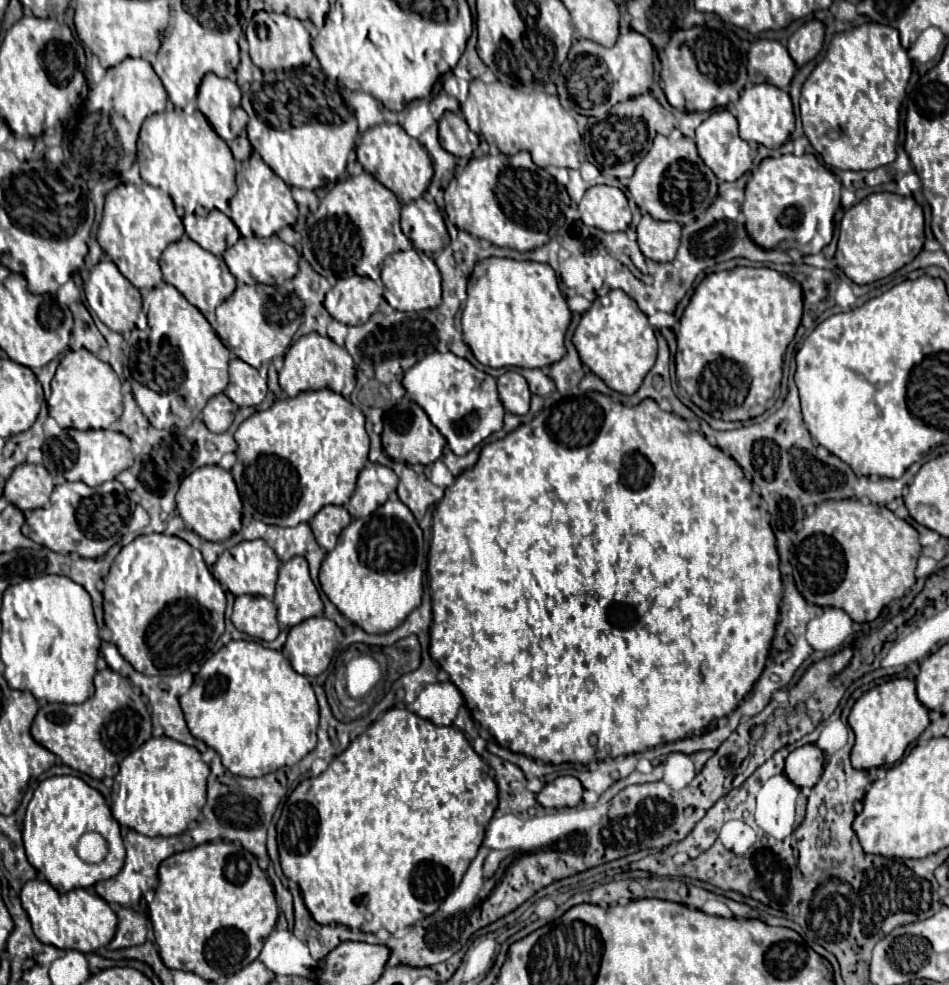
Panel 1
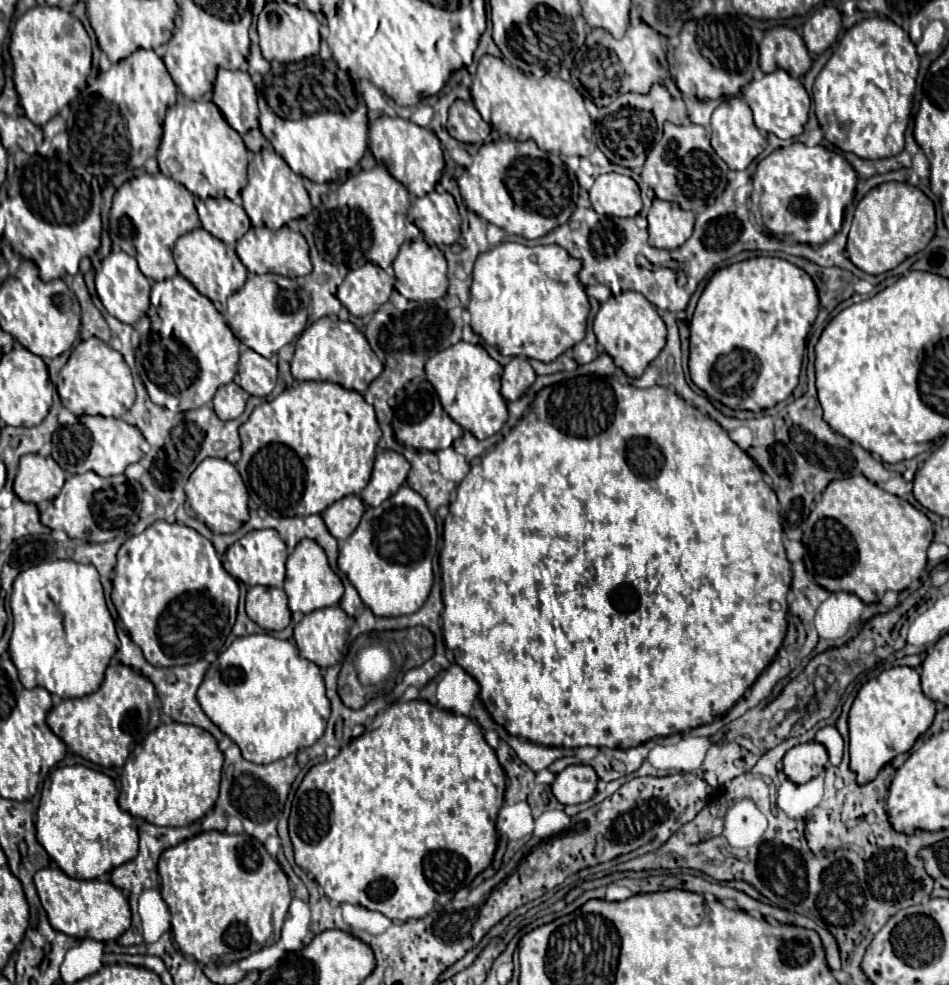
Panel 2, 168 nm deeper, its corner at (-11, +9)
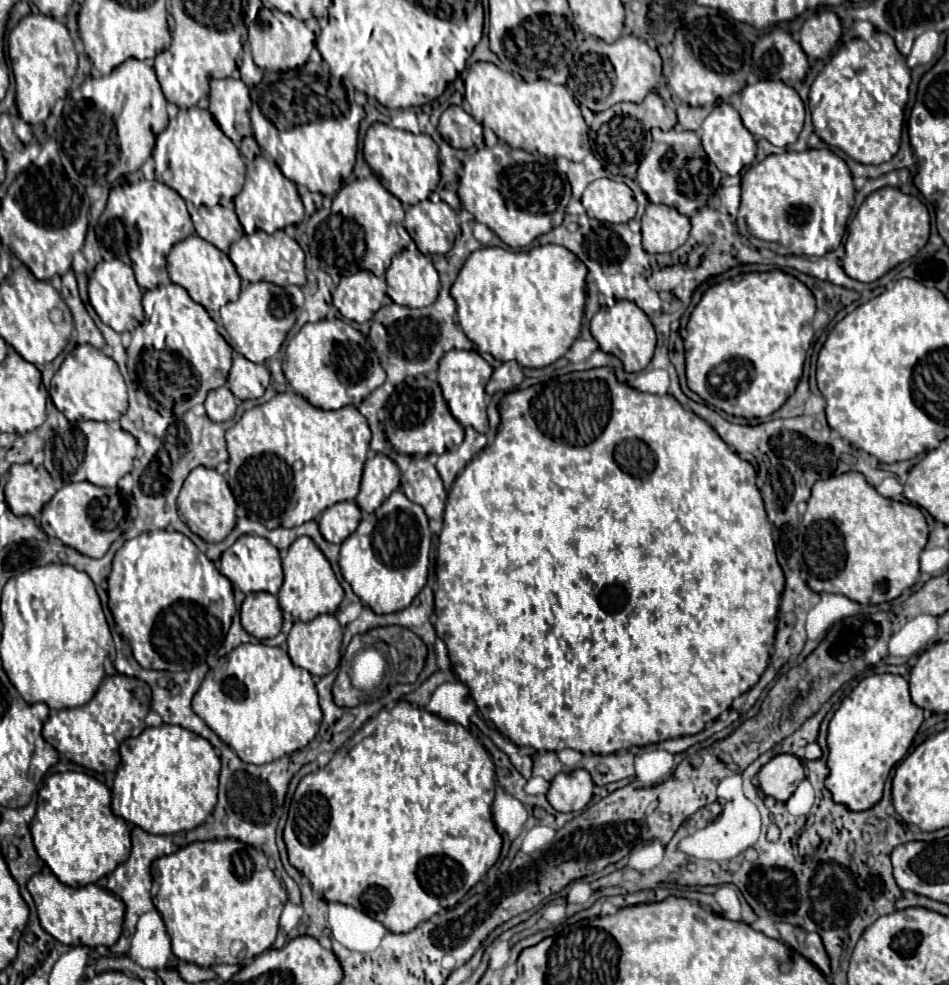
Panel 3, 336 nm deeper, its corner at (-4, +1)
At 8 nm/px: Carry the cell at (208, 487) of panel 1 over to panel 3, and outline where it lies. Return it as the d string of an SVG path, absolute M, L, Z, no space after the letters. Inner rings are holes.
M197 467L189 473L189 477L183 483L183 489L177 497L177 507L179 513L183 517L183 521L187 523L187 527L197 533L201 539L213 543L213 541L223 541L235 527L235 497L225 481L225 477L221 473L217 473L215 469L207 469L207 467Z

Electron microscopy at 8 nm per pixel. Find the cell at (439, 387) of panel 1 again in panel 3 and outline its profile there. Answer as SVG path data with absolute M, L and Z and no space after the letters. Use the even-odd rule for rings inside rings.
M451 349L441 357L437 367L437 383L441 385L443 397L449 405L449 411L463 427L473 427L477 433L489 431L487 403L485 403L485 385L493 373L493 367L477 351L459 351Z

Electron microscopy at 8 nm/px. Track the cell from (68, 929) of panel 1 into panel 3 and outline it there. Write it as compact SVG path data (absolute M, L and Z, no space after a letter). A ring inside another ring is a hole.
M37 873L29 879L27 889L37 905L41 927L51 933L63 945L87 945L87 947L111 947L117 943L123 925L125 905L119 897L103 891L97 885L73 889L63 885L53 873Z

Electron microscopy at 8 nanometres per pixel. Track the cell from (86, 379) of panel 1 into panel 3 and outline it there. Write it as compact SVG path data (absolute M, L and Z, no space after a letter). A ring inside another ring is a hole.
M77 345L51 381L49 395L55 407L71 421L117 421L127 411L127 385L117 363L91 345Z

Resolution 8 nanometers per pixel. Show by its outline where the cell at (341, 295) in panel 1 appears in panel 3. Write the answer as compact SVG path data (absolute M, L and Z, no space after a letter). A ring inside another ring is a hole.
M357 271L341 277L333 293L333 305L345 319L365 323L381 307L387 283L383 277L375 277L369 271Z

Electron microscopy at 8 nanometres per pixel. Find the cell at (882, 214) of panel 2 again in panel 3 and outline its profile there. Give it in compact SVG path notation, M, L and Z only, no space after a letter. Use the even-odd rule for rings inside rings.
M883 187L873 191L855 217L847 225L845 257L841 267L845 273L861 283L871 283L883 277L887 271L899 263L911 259L929 239L929 211L927 207L911 195L901 193L895 187Z

